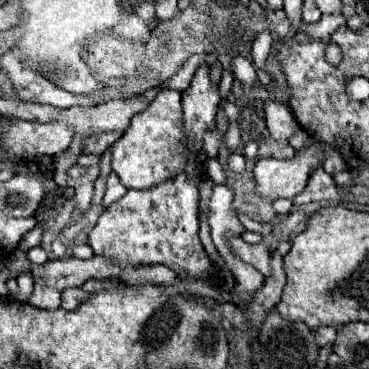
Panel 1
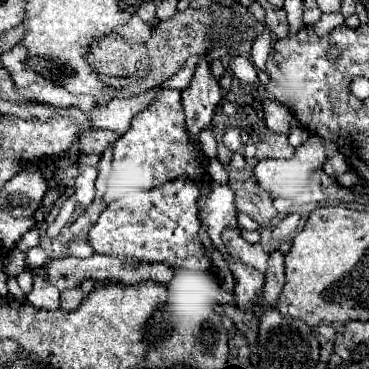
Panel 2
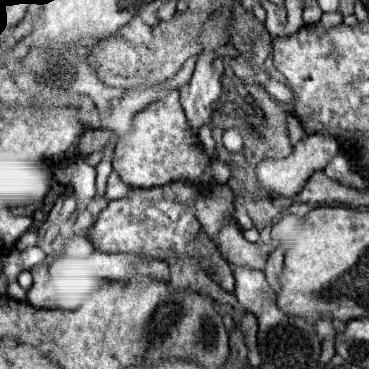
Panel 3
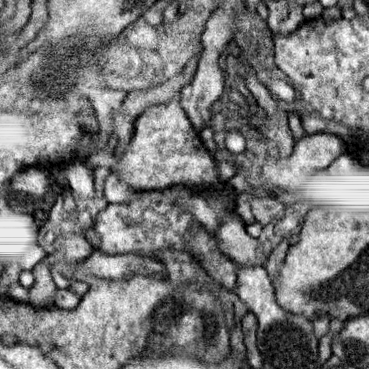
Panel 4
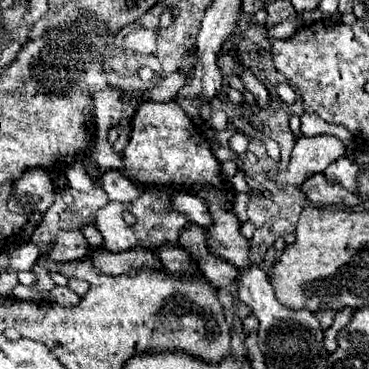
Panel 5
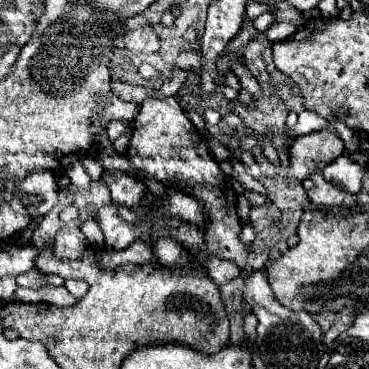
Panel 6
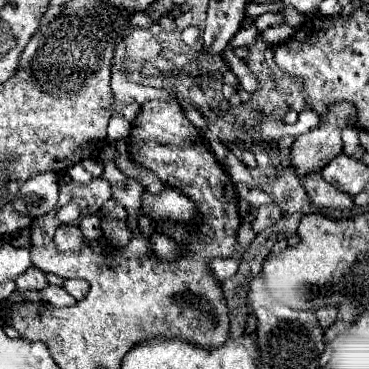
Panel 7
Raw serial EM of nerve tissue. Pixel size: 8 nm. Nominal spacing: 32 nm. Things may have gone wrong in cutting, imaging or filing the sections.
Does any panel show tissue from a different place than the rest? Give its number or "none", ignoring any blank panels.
none

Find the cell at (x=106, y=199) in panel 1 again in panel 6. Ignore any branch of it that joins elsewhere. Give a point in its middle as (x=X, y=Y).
(x=126, y=190)

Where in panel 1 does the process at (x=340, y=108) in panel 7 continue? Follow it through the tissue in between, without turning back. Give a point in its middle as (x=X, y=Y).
(x=277, y=179)

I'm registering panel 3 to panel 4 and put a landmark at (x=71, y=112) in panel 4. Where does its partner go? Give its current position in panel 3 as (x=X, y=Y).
(x=73, y=108)

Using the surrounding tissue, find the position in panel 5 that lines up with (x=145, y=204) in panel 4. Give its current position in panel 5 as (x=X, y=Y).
(x=146, y=201)

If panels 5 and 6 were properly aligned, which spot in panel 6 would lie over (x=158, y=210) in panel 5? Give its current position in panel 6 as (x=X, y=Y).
(x=159, y=209)

